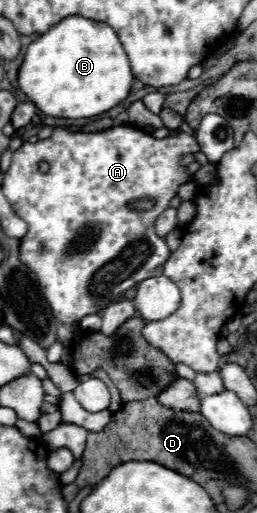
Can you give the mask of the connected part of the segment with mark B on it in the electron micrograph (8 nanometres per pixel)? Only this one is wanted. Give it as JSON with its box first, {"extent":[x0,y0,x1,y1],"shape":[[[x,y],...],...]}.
{"extent":[18,17,132,119],"shape":[[[66,17],[32,41],[18,73],[18,85],[30,101],[42,113],[62,119],[90,119],[110,111],[128,97],[132,81],[130,61],[116,31],[84,17]]]}

